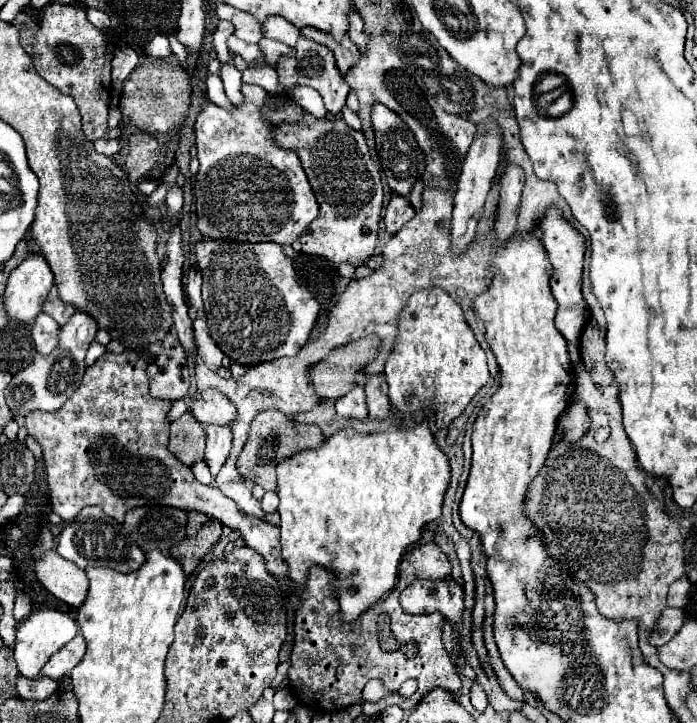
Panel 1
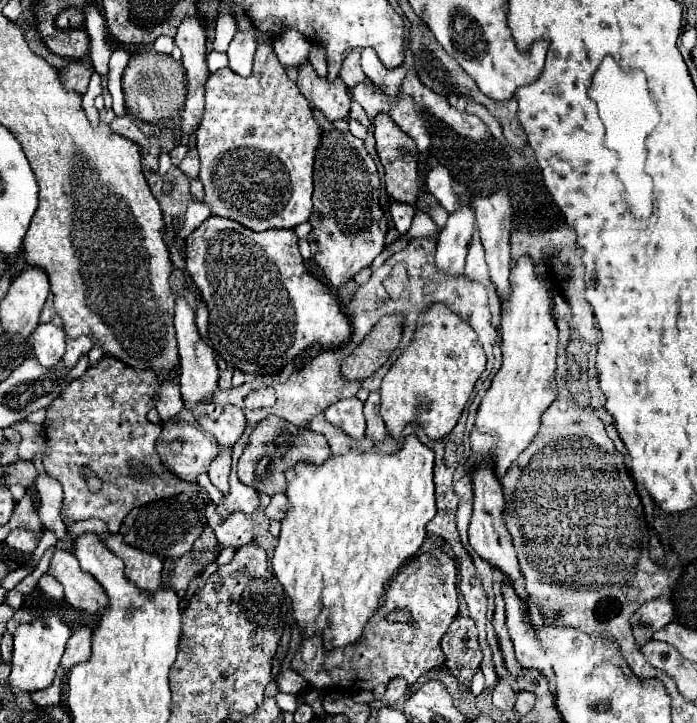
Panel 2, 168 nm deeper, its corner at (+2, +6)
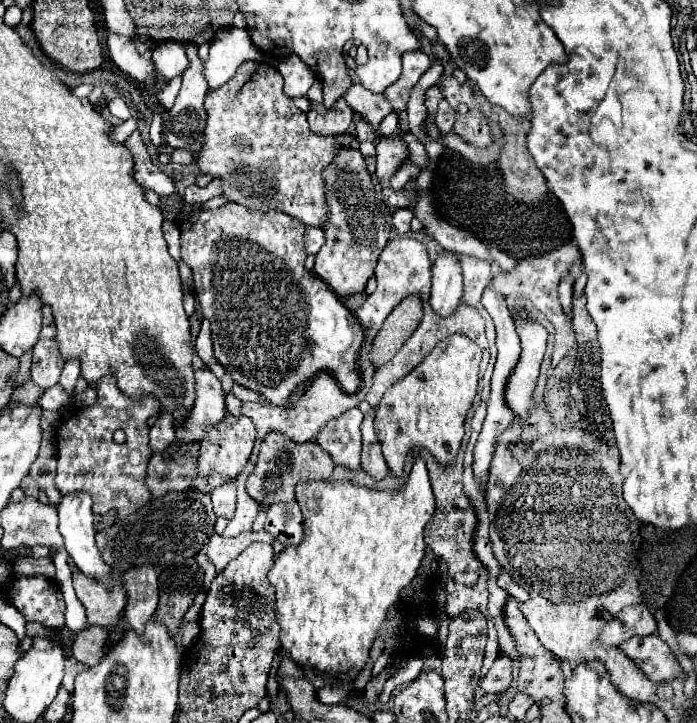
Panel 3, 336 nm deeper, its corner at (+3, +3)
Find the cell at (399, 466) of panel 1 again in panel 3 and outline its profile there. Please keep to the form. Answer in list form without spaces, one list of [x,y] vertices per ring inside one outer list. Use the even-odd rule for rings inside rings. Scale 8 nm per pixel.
[[[416,457],[408,479],[396,491],[368,489],[364,485],[356,485],[354,481],[312,481],[310,485],[298,485],[296,487],[296,501],[298,501],[302,517],[304,517],[304,539],[298,545],[286,545],[284,551],[276,557],[276,561],[268,573],[268,581],[276,589],[276,611],[278,611],[278,623],[282,629],[280,631],[280,643],[282,643],[282,649],[288,651],[290,657],[300,665],[312,665],[318,671],[324,671],[324,673],[338,677],[338,679],[354,679],[368,659],[368,651],[370,651],[370,647],[378,635],[378,629],[380,629],[384,617],[386,617],[386,609],[400,599],[400,591],[414,579],[414,575],[420,567],[420,561],[424,557],[426,543],[422,539],[422,531],[424,531],[424,525],[434,515],[434,495],[430,489],[428,471],[426,471],[424,459]]]

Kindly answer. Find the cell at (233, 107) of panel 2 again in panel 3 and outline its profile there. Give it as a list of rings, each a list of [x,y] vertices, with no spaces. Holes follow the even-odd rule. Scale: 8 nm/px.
[[[246,63],[238,75],[218,89],[208,91],[204,107],[208,113],[202,149],[196,165],[202,175],[222,179],[222,197],[228,203],[238,203],[252,211],[280,211],[300,219],[306,225],[320,227],[328,213],[324,203],[322,169],[332,163],[338,143],[332,137],[322,137],[308,127],[306,113],[294,107],[292,99],[282,91],[284,79],[276,67],[268,63]]]

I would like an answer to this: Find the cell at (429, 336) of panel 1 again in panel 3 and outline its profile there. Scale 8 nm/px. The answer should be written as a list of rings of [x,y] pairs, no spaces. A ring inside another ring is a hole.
[[[454,333],[442,339],[418,367],[384,393],[376,409],[374,427],[382,443],[384,459],[396,477],[402,475],[404,455],[412,447],[428,449],[444,465],[454,461],[464,435],[466,413],[476,397],[480,361],[482,349],[468,337]]]

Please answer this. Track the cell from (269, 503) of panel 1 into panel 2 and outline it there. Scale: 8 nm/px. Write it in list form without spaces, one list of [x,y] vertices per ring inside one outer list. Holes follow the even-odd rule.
[[[275,494],[273,498],[271,498],[271,504],[265,508],[265,516],[269,518],[269,520],[277,520],[277,522],[281,522],[283,518],[285,518],[285,512],[289,510],[289,500],[287,500],[287,496],[285,494]]]

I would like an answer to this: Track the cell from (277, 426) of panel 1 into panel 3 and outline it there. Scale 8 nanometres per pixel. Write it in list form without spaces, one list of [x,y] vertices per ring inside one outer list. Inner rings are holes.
[[[272,431],[262,441],[254,473],[246,479],[246,491],[252,499],[266,507],[274,503],[290,503],[294,501],[294,487],[300,481],[328,481],[332,469],[334,469],[332,457],[318,443],[312,441],[296,443],[286,435]]]

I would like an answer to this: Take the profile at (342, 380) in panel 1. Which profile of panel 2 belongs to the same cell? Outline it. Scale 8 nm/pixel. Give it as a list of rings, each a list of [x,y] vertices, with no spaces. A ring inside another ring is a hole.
[[[383,316],[369,336],[343,362],[341,372],[347,380],[365,380],[377,372],[401,340],[401,316]]]

